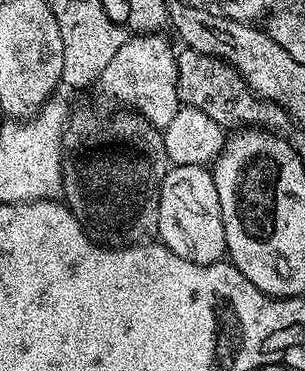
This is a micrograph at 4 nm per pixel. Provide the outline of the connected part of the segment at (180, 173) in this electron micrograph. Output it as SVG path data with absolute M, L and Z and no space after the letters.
M169 166L160 186L156 231L159 242L186 261L220 263L225 258L228 246L222 225L222 205L218 205L218 188L207 166Z

